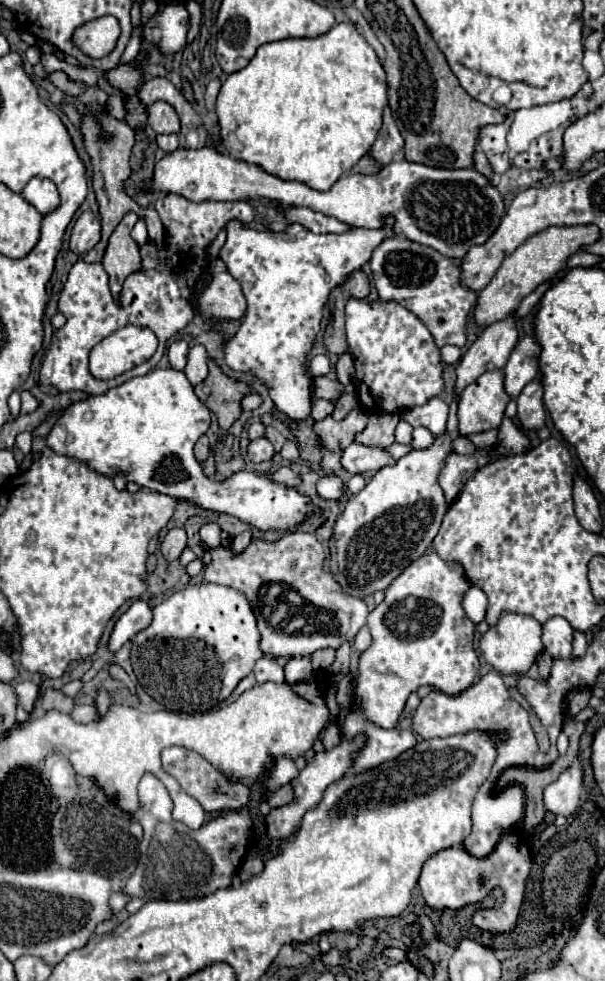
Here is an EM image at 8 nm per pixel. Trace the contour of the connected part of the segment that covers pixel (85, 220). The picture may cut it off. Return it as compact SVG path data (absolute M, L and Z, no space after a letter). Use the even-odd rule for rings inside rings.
M83 212L71 232L71 240L69 240L69 248L75 254L87 254L101 236L101 220L97 214L93 212Z

